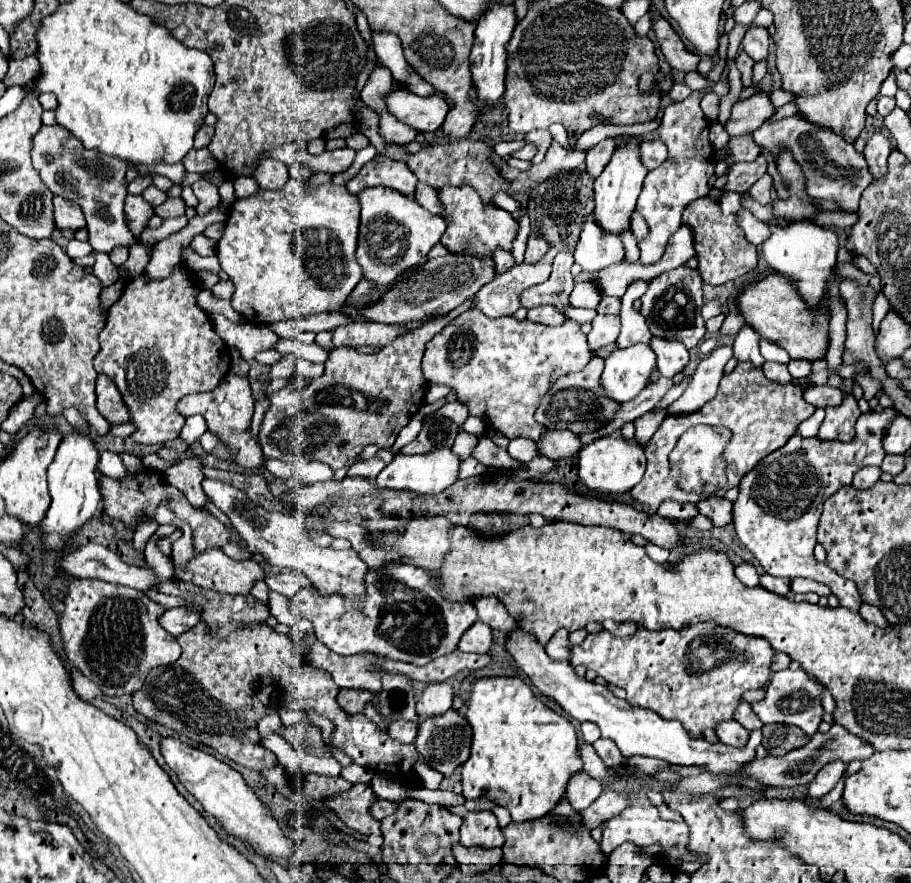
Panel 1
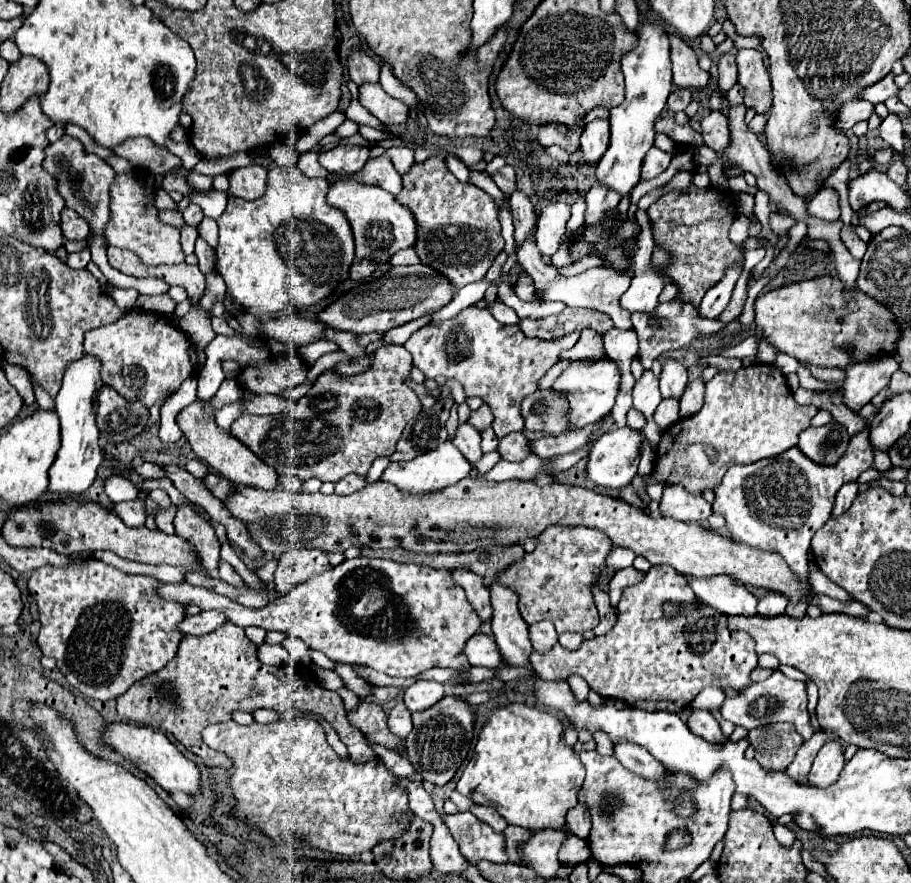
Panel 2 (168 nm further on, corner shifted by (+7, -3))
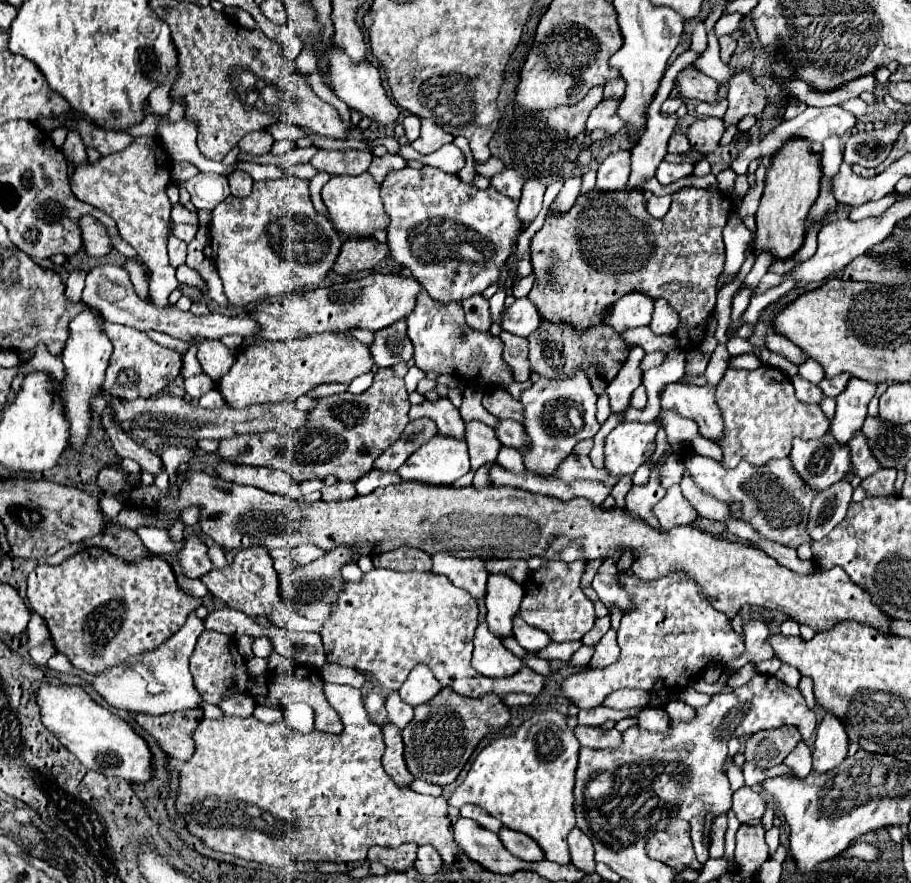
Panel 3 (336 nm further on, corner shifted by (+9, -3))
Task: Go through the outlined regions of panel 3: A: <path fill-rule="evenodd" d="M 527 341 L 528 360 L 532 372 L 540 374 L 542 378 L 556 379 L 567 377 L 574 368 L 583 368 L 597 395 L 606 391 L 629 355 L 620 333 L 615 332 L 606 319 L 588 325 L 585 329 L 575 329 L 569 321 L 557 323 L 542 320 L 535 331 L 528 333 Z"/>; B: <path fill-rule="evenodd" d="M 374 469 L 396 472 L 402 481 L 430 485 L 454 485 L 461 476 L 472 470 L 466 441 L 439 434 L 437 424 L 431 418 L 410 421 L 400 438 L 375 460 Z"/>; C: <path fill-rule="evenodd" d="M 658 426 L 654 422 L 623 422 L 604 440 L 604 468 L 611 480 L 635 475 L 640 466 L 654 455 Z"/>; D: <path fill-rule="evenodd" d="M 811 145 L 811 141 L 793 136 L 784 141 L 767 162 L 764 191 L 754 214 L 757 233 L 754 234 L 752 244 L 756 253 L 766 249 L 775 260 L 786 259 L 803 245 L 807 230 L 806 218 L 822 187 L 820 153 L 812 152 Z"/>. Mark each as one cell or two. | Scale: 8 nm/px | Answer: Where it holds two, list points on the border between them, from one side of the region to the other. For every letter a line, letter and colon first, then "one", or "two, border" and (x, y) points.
A: one
B: two, border (438, 434), (423, 443), (396, 471)
C: one
D: one

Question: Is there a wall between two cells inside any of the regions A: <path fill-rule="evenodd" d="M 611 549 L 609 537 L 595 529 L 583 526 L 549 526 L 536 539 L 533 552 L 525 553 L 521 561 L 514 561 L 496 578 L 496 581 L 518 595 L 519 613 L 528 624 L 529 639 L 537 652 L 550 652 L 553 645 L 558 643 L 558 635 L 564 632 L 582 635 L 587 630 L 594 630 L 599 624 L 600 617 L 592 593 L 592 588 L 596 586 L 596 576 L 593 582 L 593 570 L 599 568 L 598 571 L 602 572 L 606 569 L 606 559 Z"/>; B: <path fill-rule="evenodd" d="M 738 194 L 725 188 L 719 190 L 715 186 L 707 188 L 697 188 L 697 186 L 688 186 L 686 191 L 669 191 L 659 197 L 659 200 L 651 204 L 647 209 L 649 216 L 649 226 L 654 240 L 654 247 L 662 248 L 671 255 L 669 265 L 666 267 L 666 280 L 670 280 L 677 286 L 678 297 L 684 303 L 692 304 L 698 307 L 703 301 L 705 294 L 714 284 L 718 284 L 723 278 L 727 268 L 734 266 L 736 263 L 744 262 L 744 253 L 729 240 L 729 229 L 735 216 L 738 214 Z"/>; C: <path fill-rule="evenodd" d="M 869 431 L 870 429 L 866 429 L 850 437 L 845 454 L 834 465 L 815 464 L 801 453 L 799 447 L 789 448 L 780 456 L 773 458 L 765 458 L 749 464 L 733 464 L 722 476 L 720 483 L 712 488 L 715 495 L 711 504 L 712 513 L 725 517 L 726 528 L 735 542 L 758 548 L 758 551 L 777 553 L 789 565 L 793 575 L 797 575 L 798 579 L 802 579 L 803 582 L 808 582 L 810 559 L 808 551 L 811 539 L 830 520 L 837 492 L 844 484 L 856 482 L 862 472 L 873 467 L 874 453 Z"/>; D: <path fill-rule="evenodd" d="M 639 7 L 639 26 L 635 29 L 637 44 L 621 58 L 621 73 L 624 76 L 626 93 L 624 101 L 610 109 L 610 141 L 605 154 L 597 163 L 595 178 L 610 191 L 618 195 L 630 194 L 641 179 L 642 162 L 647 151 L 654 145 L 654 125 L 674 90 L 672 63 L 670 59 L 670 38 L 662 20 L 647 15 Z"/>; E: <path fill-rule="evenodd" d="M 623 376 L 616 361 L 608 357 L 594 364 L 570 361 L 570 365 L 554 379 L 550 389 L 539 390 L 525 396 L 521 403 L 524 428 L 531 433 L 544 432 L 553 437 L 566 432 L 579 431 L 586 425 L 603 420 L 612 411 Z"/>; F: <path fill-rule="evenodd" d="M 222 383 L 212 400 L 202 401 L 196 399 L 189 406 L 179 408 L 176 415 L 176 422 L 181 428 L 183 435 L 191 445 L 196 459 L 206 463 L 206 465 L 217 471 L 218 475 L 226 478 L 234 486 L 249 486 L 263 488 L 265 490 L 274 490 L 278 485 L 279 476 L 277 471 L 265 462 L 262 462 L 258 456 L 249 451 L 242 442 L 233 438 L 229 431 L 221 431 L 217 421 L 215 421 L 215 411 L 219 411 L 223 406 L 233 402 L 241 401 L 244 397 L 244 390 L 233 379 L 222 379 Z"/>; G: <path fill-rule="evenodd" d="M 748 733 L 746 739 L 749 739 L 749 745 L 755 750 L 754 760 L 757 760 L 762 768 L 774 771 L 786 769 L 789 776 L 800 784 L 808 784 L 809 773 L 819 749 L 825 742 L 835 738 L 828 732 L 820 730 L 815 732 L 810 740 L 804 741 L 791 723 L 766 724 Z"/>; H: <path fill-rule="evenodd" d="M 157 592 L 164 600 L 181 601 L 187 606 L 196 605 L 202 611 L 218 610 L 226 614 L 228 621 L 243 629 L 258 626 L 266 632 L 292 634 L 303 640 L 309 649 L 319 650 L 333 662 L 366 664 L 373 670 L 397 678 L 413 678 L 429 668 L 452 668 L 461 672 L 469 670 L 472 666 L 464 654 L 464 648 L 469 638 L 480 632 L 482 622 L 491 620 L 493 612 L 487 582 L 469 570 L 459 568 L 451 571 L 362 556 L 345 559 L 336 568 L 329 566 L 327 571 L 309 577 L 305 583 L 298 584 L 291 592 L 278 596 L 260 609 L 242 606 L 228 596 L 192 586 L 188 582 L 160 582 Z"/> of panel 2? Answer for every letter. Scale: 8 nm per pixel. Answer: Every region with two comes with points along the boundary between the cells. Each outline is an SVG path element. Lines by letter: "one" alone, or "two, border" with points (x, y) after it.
A: two, border (528, 625), (536, 621), (548, 620), (558, 634)
B: one
C: one
D: one
E: two, border (549, 389), (561, 395), (565, 400), (566, 431)
F: one
G: two, border (804, 741), (796, 750), (786, 768)
H: two, border (452, 571), (452, 579), (465, 592), (472, 608), (482, 621)

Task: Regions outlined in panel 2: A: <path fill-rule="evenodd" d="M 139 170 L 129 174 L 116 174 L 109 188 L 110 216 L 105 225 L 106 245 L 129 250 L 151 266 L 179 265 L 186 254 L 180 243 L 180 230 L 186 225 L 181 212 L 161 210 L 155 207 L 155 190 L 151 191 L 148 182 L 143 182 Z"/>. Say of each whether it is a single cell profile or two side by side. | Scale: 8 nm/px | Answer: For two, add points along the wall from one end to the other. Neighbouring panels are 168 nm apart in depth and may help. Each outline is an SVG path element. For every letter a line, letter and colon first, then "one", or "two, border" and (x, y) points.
A: two, border (159, 211), (158, 216), (165, 223), (175, 226), (179, 230)

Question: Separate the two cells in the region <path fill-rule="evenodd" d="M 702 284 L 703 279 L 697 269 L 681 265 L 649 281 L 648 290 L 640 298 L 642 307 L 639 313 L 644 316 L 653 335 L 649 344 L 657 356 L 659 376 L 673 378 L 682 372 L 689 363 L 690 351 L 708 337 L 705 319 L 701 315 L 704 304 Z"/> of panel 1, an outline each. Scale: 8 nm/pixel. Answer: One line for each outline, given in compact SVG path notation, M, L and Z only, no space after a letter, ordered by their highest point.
M686 265L661 273L655 280L649 281L648 290L640 298L642 307L639 313L644 316L653 336L679 341L690 351L708 337L705 319L701 315L704 304L702 284L703 279L699 271Z
M652 336L649 342L657 356L659 376L673 378L684 370L689 363L690 350L679 341L664 340L663 337Z

